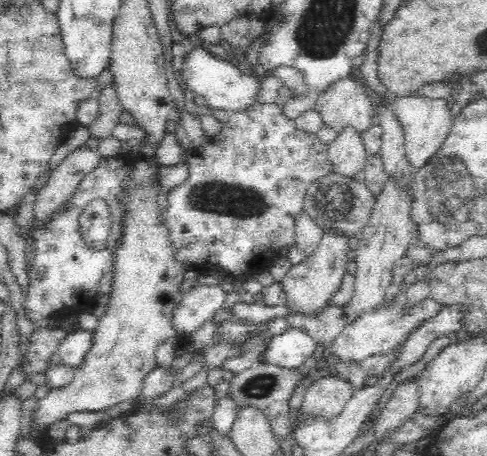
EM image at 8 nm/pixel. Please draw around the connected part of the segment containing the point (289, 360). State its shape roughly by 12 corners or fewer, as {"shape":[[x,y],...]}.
{"shape":[[303,329],[272,337],[267,364],[299,370],[314,356],[316,341]]}

